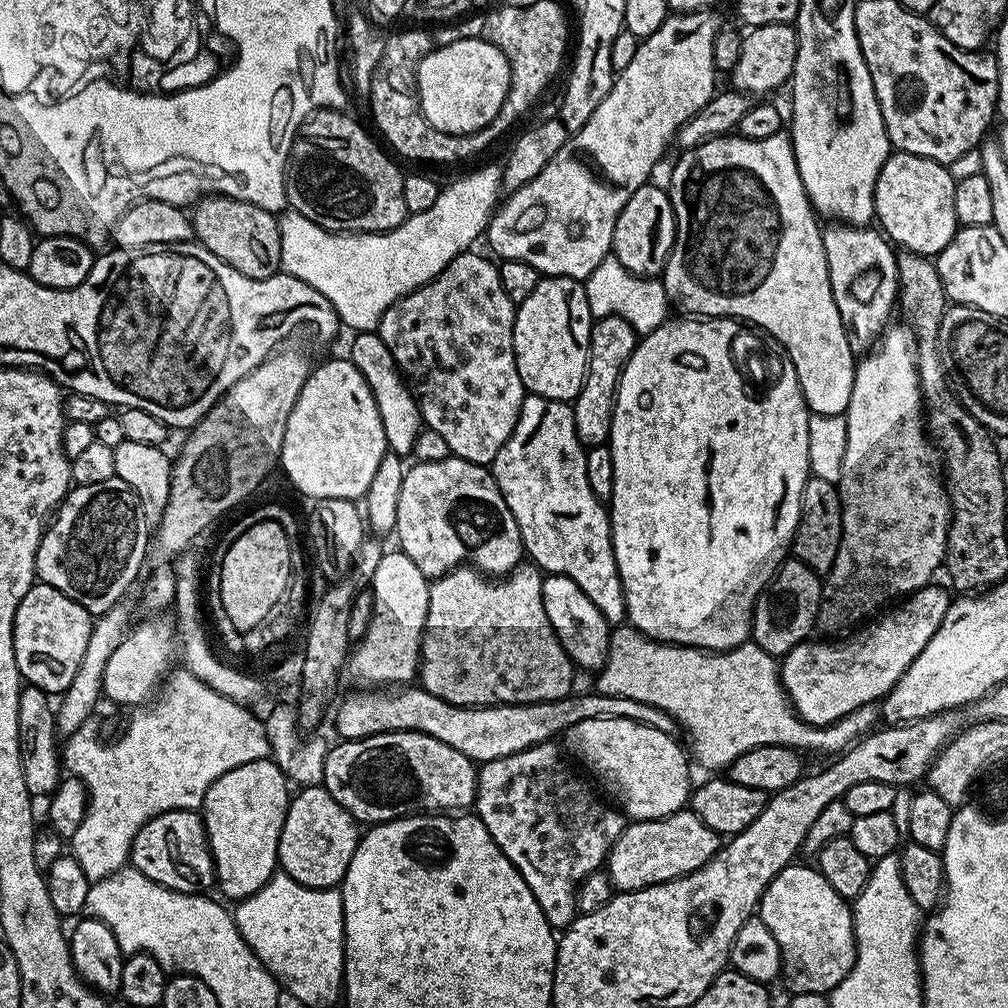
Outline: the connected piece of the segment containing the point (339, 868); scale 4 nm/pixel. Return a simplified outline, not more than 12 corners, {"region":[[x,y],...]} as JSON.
{"region":[[322,786],[288,802],[278,864],[307,888],[336,888],[357,821]]}

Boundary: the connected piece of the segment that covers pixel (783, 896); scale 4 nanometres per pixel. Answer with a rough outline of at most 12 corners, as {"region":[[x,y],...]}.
{"region":[[815,867],[768,884],[760,920],[793,993],[831,993],[856,961],[852,904]]}

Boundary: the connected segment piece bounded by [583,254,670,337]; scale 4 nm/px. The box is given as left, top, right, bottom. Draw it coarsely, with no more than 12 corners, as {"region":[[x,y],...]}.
{"region":[[611,254],[583,281],[593,317],[641,337],[669,319],[663,283]]}

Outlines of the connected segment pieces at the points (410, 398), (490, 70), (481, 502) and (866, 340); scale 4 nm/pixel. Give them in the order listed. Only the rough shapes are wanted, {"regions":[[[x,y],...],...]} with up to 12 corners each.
{"regions":[[[375,331],[356,332],[350,359],[374,394],[388,447],[407,457],[420,405]],[[483,38],[433,47],[415,65],[420,112],[465,136],[512,88]],[[449,454],[402,478],[394,539],[429,578],[525,559],[483,464]],[[839,222],[822,235],[850,350],[889,327],[900,282],[883,231]]]}

